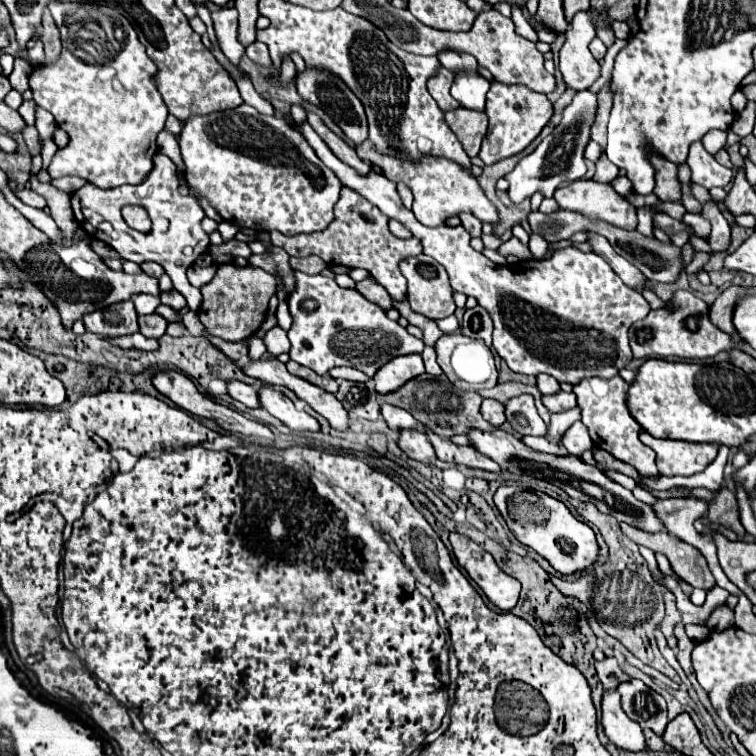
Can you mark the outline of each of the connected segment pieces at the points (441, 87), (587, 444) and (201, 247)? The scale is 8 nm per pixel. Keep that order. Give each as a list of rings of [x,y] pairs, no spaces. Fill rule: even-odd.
[[[439,68],[439,72],[435,72],[435,76],[431,76],[431,80],[427,82],[427,88],[431,90],[433,98],[441,104],[441,110],[455,110],[461,108],[461,104],[449,94],[449,88],[453,84],[453,72],[447,72],[447,68]]]
[[[575,422],[571,428],[567,428],[567,432],[563,434],[561,444],[571,452],[571,454],[579,454],[587,448],[593,448],[593,440],[589,436],[589,430],[583,422]]]
[[[157,152],[153,158],[153,164],[155,166],[153,166],[147,182],[143,182],[139,186],[119,186],[119,188],[111,188],[111,190],[101,190],[93,184],[85,184],[83,188],[79,188],[77,192],[71,194],[71,208],[73,208],[75,220],[79,222],[79,226],[91,238],[97,238],[97,240],[109,244],[113,250],[117,250],[121,260],[131,260],[137,264],[141,264],[145,260],[157,262],[165,270],[165,274],[171,278],[173,288],[185,296],[189,308],[193,312],[197,312],[203,298],[201,298],[199,288],[193,288],[189,284],[185,272],[211,246],[209,234],[201,228],[201,220],[205,218],[205,214],[193,196],[183,194],[179,190],[177,168],[171,162],[171,158]],[[125,204],[147,206],[149,218],[153,222],[153,228],[149,234],[131,230],[125,224],[125,220],[121,218],[121,212],[119,212],[121,206],[125,206]]]

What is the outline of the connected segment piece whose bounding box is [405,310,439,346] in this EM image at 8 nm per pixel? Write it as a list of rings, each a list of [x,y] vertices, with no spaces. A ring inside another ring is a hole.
[[[407,310],[407,312],[405,312],[405,318],[409,320],[409,324],[421,328],[421,332],[423,332],[423,342],[425,342],[427,346],[435,346],[435,340],[439,340],[439,326],[437,326],[435,320],[429,320],[429,318],[423,316],[423,314],[415,314],[413,310]]]

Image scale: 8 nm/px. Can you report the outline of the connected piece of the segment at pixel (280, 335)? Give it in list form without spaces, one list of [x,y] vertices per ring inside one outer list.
[[[279,326],[271,328],[267,334],[265,334],[265,344],[267,344],[267,350],[271,356],[279,356],[283,352],[289,352],[289,340],[287,340],[287,332]]]

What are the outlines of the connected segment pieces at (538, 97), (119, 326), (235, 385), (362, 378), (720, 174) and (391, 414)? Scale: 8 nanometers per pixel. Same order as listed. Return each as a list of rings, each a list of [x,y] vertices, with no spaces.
[[[493,82],[487,94],[485,112],[489,116],[489,132],[483,140],[479,158],[489,166],[503,158],[509,158],[511,154],[519,154],[521,150],[525,150],[553,116],[553,104],[547,100],[545,94],[539,94],[527,86],[507,86]]]
[[[131,300],[111,304],[83,316],[85,328],[97,336],[127,336],[139,332],[137,312]]]
[[[229,380],[229,382],[227,382],[227,394],[229,394],[233,400],[245,404],[247,408],[259,408],[259,400],[257,400],[255,388],[249,386],[249,384],[245,384],[245,382]]]
[[[331,368],[329,374],[335,378],[335,380],[351,380],[351,382],[367,382],[369,376],[355,370],[355,368]]]
[[[693,142],[689,148],[687,164],[691,168],[691,180],[695,184],[705,186],[707,190],[713,186],[727,188],[733,180],[733,172],[725,166],[719,166],[715,158],[703,148],[701,142]]]
[[[383,404],[381,414],[383,414],[383,418],[385,418],[385,422],[389,424],[391,430],[403,430],[403,428],[415,428],[415,426],[419,430],[423,430],[423,426],[419,422],[415,422],[415,418],[411,414],[407,414],[405,410],[395,408],[391,404]]]

